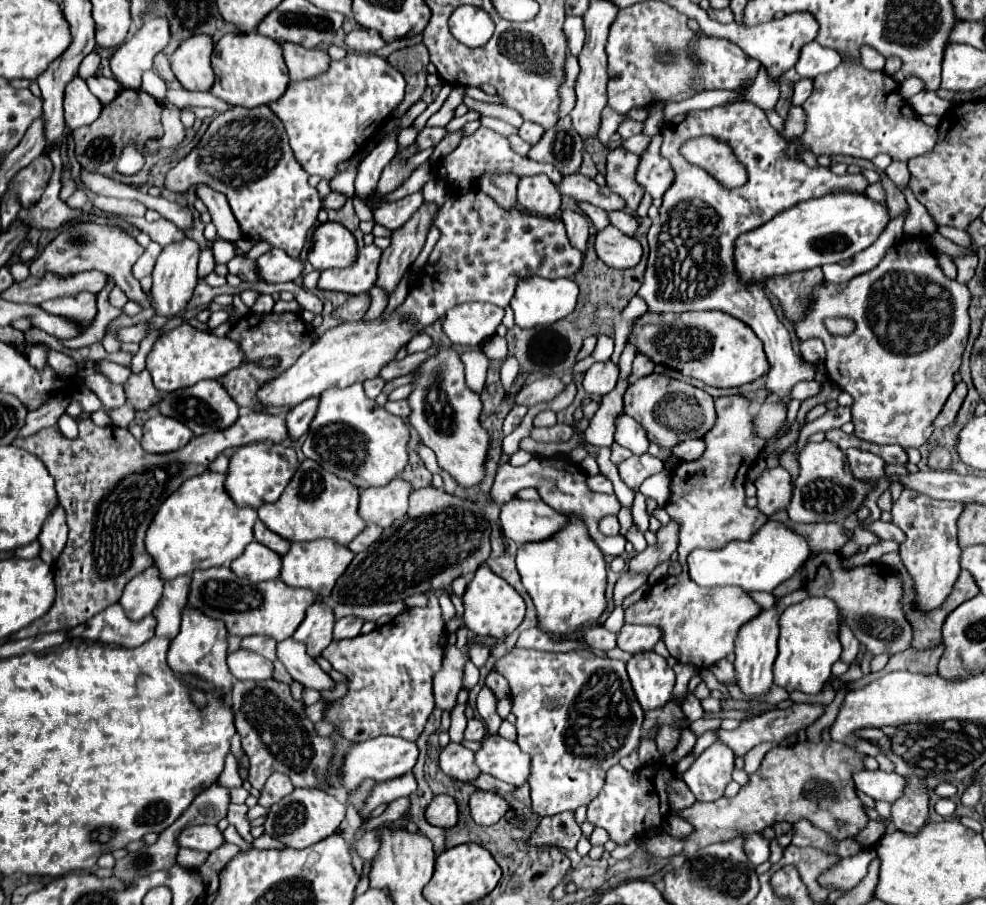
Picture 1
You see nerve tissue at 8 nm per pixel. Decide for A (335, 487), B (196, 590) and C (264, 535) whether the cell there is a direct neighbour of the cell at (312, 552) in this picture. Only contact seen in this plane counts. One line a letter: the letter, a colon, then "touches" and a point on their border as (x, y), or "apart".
A: touches (321, 538)
B: touches (300, 587)
C: touches (287, 550)

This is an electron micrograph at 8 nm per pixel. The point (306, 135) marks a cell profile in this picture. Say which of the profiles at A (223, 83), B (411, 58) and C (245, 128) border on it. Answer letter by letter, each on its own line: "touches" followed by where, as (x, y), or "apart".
A: touches (281, 96)
B: touches (404, 80)
C: touches (288, 141)

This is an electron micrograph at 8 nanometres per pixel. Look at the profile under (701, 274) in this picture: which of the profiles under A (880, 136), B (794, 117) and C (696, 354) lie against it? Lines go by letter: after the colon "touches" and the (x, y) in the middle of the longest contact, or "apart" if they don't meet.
A: touches (785, 155)
B: touches (781, 136)
C: touches (728, 314)

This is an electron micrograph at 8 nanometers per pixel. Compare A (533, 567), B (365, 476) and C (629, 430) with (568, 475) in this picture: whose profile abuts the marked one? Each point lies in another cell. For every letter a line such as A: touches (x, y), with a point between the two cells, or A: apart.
A: touches (587, 530)
B: apart
C: apart

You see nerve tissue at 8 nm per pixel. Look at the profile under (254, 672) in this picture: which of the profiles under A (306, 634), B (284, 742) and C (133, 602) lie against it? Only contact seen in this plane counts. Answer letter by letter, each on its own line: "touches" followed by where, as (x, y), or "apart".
A: apart
B: touches (254, 679)
C: apart

